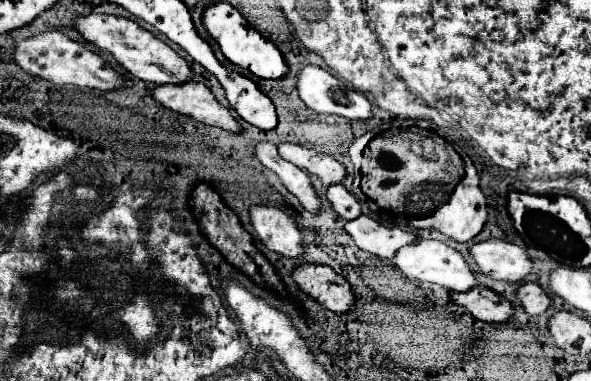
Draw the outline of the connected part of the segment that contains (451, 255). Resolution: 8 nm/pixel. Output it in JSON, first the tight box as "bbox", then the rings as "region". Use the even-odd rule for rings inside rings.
{"bbox":[399,239,479,293],"region":[[[419,239],[415,245],[403,247],[399,249],[403,251],[403,275],[417,279],[417,281],[427,281],[427,283],[437,283],[439,287],[447,289],[447,291],[455,291],[455,293],[465,293],[473,287],[479,285],[475,273],[471,271],[471,267],[467,265],[467,261],[461,257],[461,253],[441,241],[433,241],[433,239]]]}

